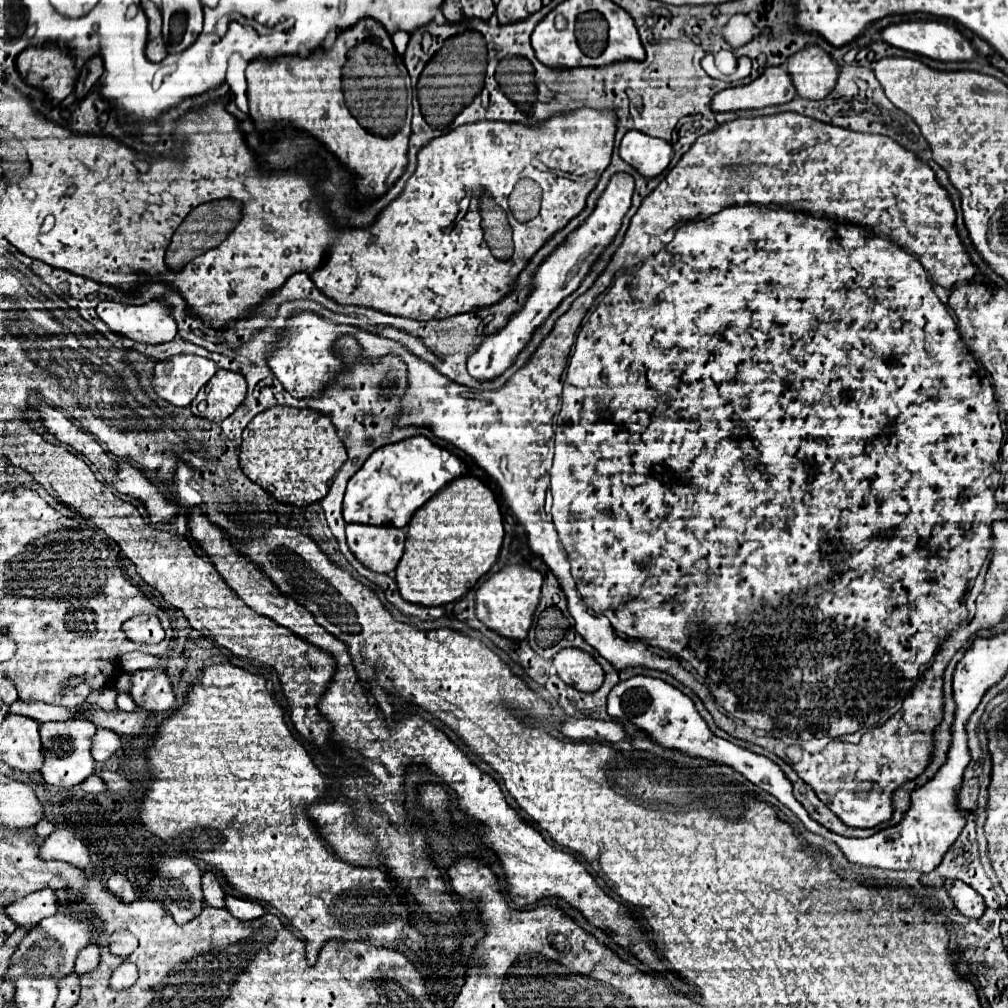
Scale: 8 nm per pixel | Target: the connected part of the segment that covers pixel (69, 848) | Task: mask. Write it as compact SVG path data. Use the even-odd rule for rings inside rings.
M54 830L40 844L40 858L42 860L62 860L80 870L86 870L86 866L90 864L90 854L86 846L68 830Z

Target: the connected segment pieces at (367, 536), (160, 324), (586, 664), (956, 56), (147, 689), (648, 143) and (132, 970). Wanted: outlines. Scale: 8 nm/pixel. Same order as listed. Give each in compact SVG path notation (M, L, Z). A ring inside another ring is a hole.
M348 524L346 540L352 554L370 570L390 574L404 552L406 532L392 526L368 526Z
M154 298L140 306L138 304L128 306L124 302L116 302L116 300L100 300L96 306L96 314L100 316L100 320L104 320L108 324L108 328L112 332L128 336L138 342L160 344L160 342L168 342L176 336L176 320L172 318L172 306L160 298Z
M580 648L562 650L552 658L552 666L566 684L582 692L594 692L604 682L602 666Z
M906 20L906 22L898 22L898 24L890 24L886 26L882 32L882 40L908 50L908 52L916 52L934 60L942 60L942 62L958 62L958 60L972 60L976 56L976 50L972 48L972 44L952 26L942 24L938 20Z
M160 668L138 670L132 674L132 700L148 712L168 712L176 708L176 694L172 682Z
M628 130L620 144L620 156L642 176L652 178L668 168L672 160L672 146L662 138L640 134L640 130Z
M124 962L122 966L118 966L112 976L110 976L110 988L112 990L122 990L122 988L130 988L138 978L136 966L130 962Z

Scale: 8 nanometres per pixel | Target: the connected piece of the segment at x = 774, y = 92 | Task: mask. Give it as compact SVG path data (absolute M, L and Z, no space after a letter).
M768 66L762 76L744 86L732 86L718 92L712 100L712 110L728 112L728 110L748 110L748 108L764 108L774 104L790 102L796 96L796 88L792 86L792 78L784 66Z

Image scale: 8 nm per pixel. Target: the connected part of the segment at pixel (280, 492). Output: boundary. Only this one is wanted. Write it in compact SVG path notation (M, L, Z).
M274 406L252 418L244 428L240 466L244 474L278 502L308 506L328 494L332 476L346 462L346 448L328 414L310 408Z

